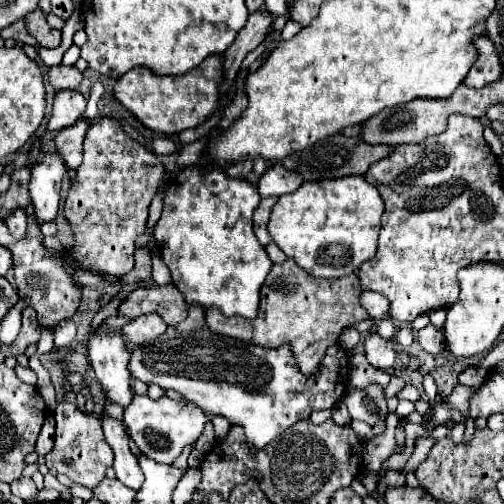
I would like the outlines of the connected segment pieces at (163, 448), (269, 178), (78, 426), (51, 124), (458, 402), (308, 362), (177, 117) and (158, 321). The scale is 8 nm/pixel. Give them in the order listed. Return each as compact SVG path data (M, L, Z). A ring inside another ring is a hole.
M134 395L132 403L124 409L124 423L130 429L132 441L146 457L158 463L174 463L176 457L182 453L182 449L202 435L208 417L194 403L174 401L170 397L162 397L156 401L150 399L148 395Z
M282 165L270 167L258 181L258 191L262 197L270 197L270 195L284 195L284 193L292 193L302 185L302 177L296 171L288 171Z
M68 401L58 403L54 413L56 413L54 449L44 457L48 469L70 477L74 483L80 483L84 487L96 487L104 479L106 469L114 461L114 453L104 439L100 419L96 415L90 415L84 409L76 407L74 403L68 403ZM68 457L72 459L72 465L64 463L64 459L68 459Z
M56 91L54 97L54 111L48 121L48 131L60 131L64 127L74 125L86 109L86 99L78 91Z
M456 385L452 395L448 397L448 403L452 403L458 411L466 411L468 409L468 403L470 403L470 397L472 393L478 391L478 387L464 387L464 385Z
M286 259L284 263L276 263L266 277L260 299L260 315L256 319L244 319L238 315L226 317L210 307L206 311L206 325L220 335L268 349L290 345L294 357L302 361L302 373L310 377L320 373L320 361L324 359L326 349L338 343L342 329L368 319L366 309L360 305L360 295L362 287L356 273L340 279L318 279L298 267L292 259Z
M210 55L200 67L194 67L192 71L184 75L154 75L146 67L136 67L124 73L112 93L120 101L124 109L128 109L144 127L164 133L164 135L174 135L184 129L198 127L204 119L208 119L214 109L218 107L218 85L222 79L222 57Z
M150 313L150 315L142 315L136 317L134 321L130 321L128 325L122 327L122 335L128 337L134 345L144 345L154 341L156 337L160 337L166 331L166 323L160 315Z

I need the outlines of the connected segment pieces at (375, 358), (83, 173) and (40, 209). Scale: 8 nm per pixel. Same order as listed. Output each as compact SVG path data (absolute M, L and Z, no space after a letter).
M370 333L364 339L364 345L366 345L366 357L368 357L368 361L370 361L372 367L388 371L394 365L396 351L394 351L392 341L382 339L378 333Z
M100 119L88 127L84 137L84 159L76 169L76 181L72 183L64 203L64 215L70 221L76 237L76 257L72 253L68 255L76 269L114 277L122 277L134 269L134 241L146 229L148 207L158 191L162 175L164 165L160 163L160 159L146 147L142 147L138 141L130 139L114 119Z
M54 151L42 153L40 163L32 167L30 197L34 207L34 221L38 227L44 223L56 223L60 205L60 183L64 173L64 159Z

